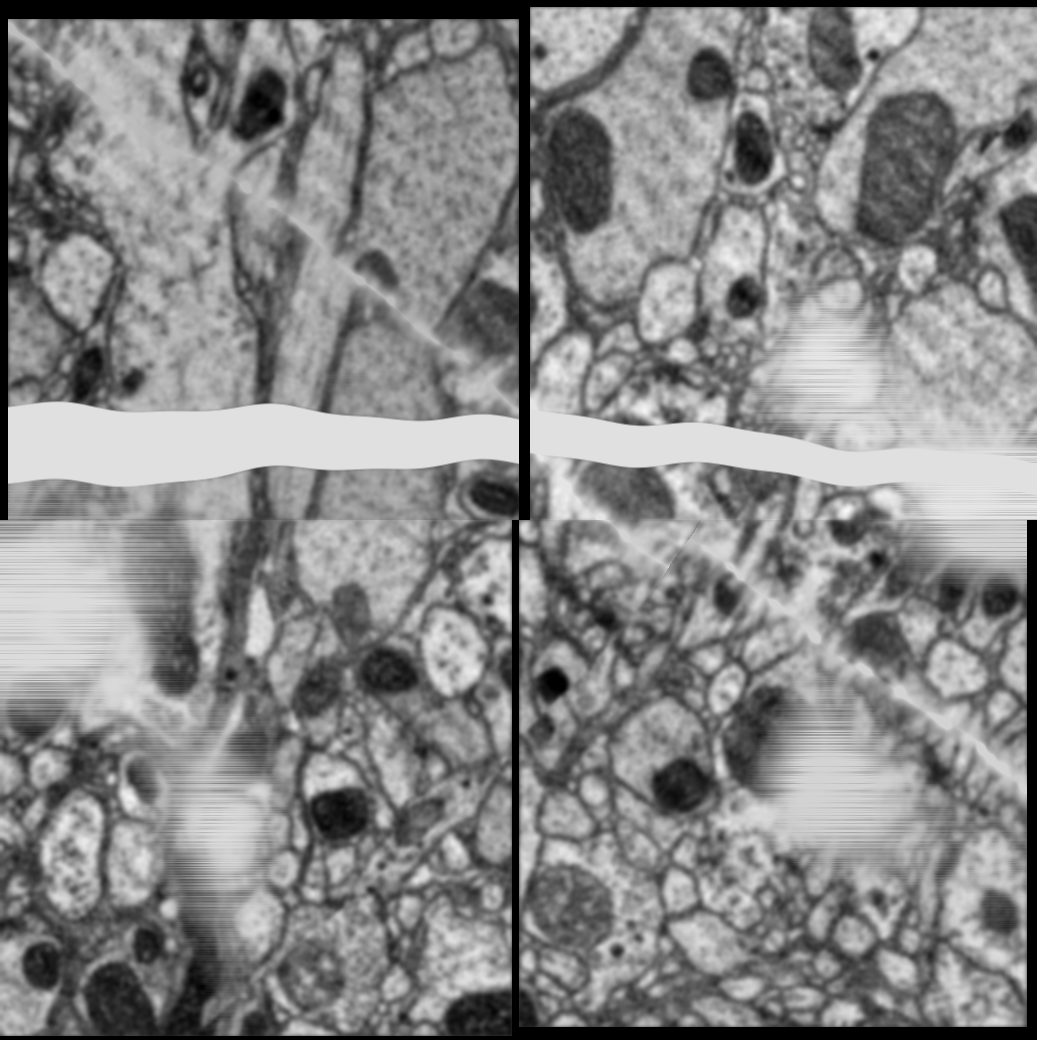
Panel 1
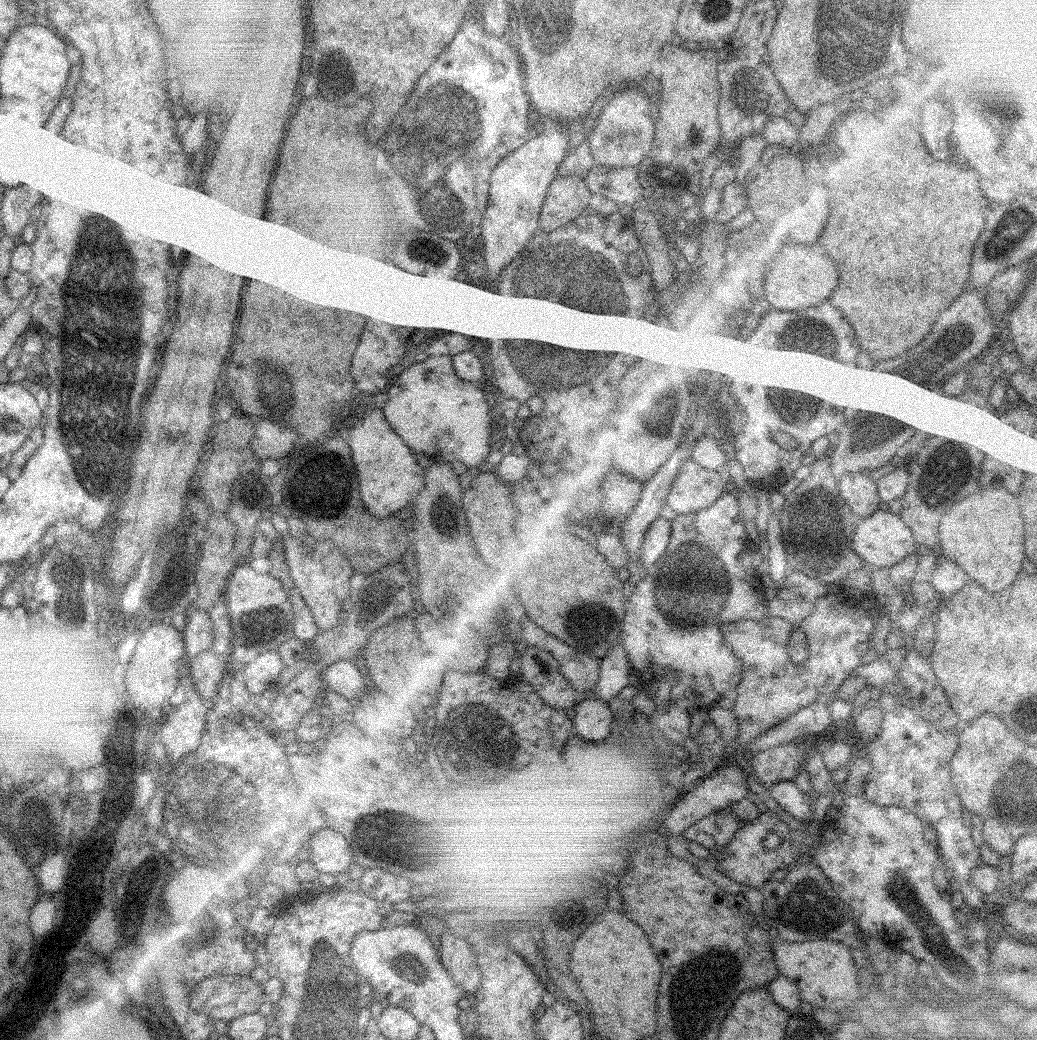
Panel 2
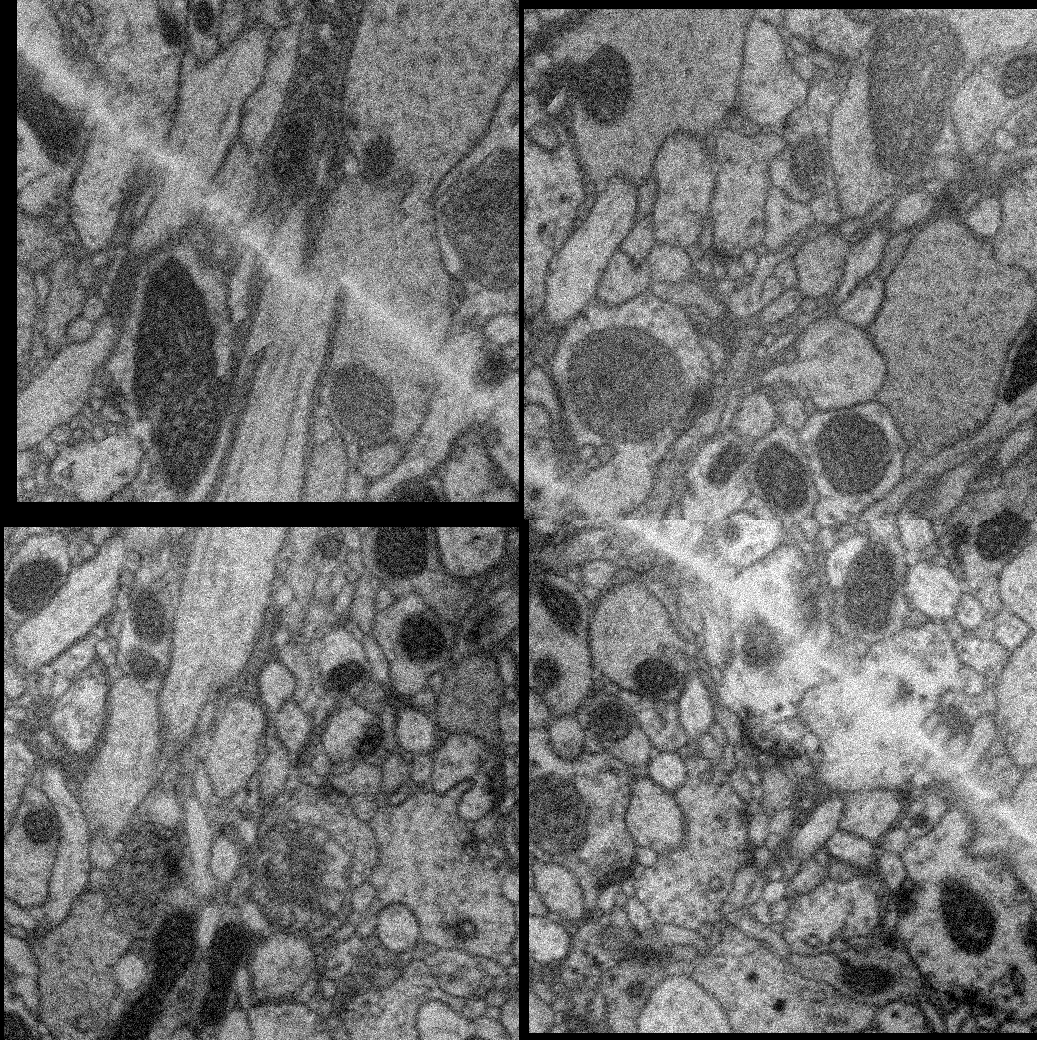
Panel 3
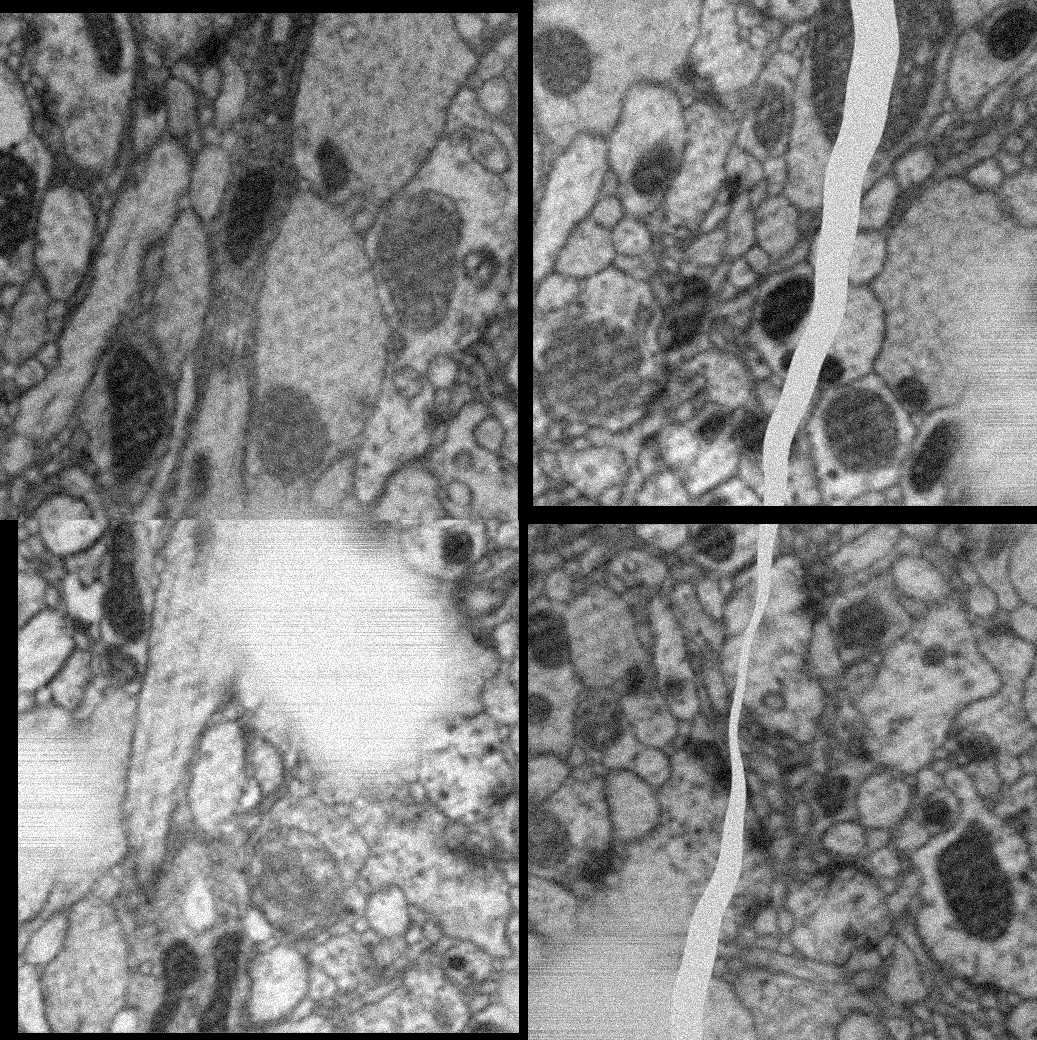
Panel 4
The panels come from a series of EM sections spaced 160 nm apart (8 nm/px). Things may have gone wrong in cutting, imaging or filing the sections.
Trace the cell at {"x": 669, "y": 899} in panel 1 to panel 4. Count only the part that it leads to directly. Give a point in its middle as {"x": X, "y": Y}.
{"x": 652, "y": 766}

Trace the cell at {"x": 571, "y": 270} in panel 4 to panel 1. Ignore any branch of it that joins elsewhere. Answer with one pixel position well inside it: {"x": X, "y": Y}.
{"x": 606, "y": 375}

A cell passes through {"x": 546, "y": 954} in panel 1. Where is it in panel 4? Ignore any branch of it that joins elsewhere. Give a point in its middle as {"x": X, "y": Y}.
{"x": 551, "y": 908}

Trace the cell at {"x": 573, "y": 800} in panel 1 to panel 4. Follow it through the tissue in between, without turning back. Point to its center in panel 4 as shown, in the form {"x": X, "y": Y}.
{"x": 505, "y": 706}

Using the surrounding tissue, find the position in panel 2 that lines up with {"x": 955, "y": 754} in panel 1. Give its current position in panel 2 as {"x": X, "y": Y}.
{"x": 876, "y": 614}

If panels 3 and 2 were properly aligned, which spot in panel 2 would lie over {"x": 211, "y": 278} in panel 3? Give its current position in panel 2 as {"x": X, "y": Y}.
{"x": 156, "y": 172}

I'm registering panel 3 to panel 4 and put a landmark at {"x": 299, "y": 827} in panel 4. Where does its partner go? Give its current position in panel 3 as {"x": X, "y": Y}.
{"x": 309, "y": 820}

